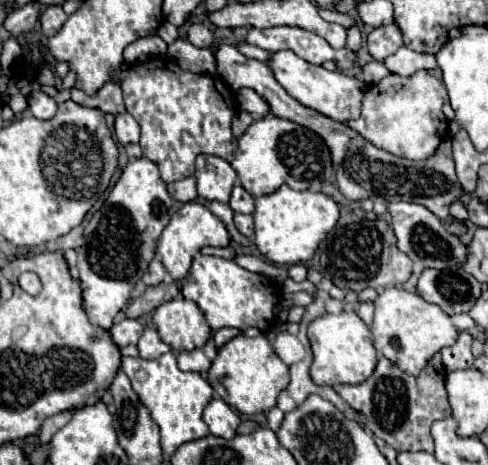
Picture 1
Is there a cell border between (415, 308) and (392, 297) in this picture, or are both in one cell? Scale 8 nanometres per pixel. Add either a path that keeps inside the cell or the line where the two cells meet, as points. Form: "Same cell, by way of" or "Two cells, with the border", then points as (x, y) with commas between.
Same cell, by way of (404, 306)

